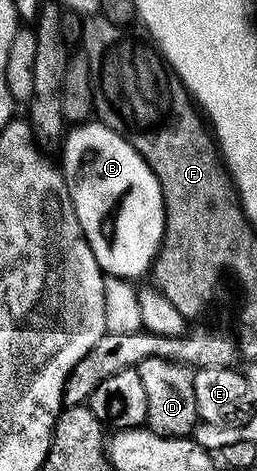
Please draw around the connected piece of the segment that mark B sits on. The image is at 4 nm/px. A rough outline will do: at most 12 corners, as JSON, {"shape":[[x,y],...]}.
{"shape":[[71,126],[60,166],[100,269],[138,281],[166,232],[123,135]]}

